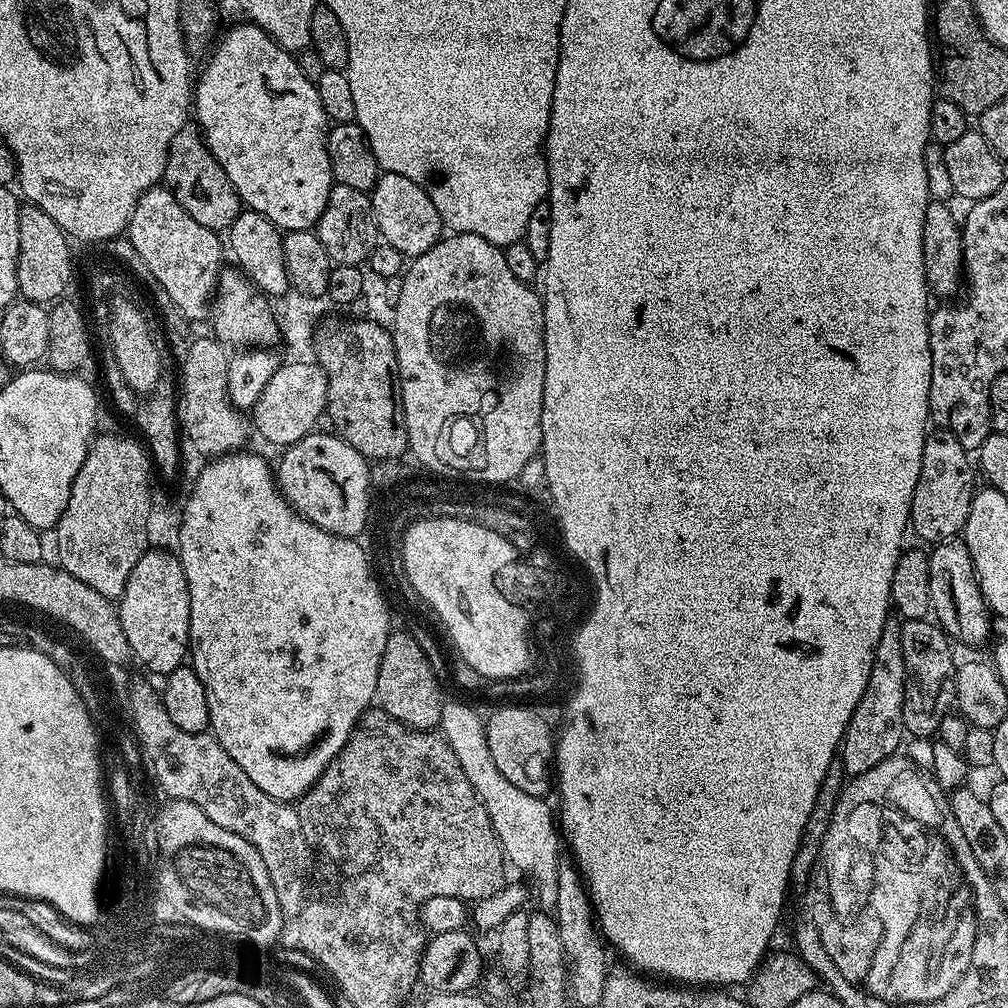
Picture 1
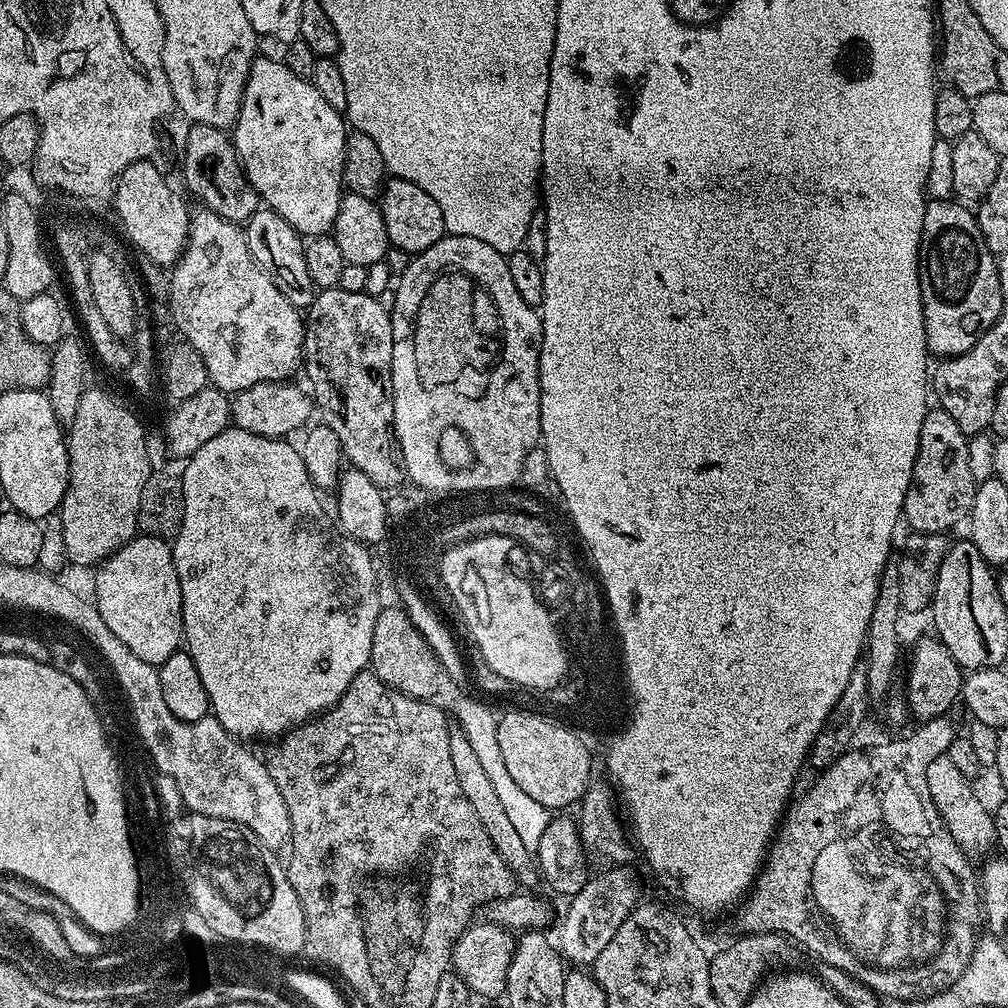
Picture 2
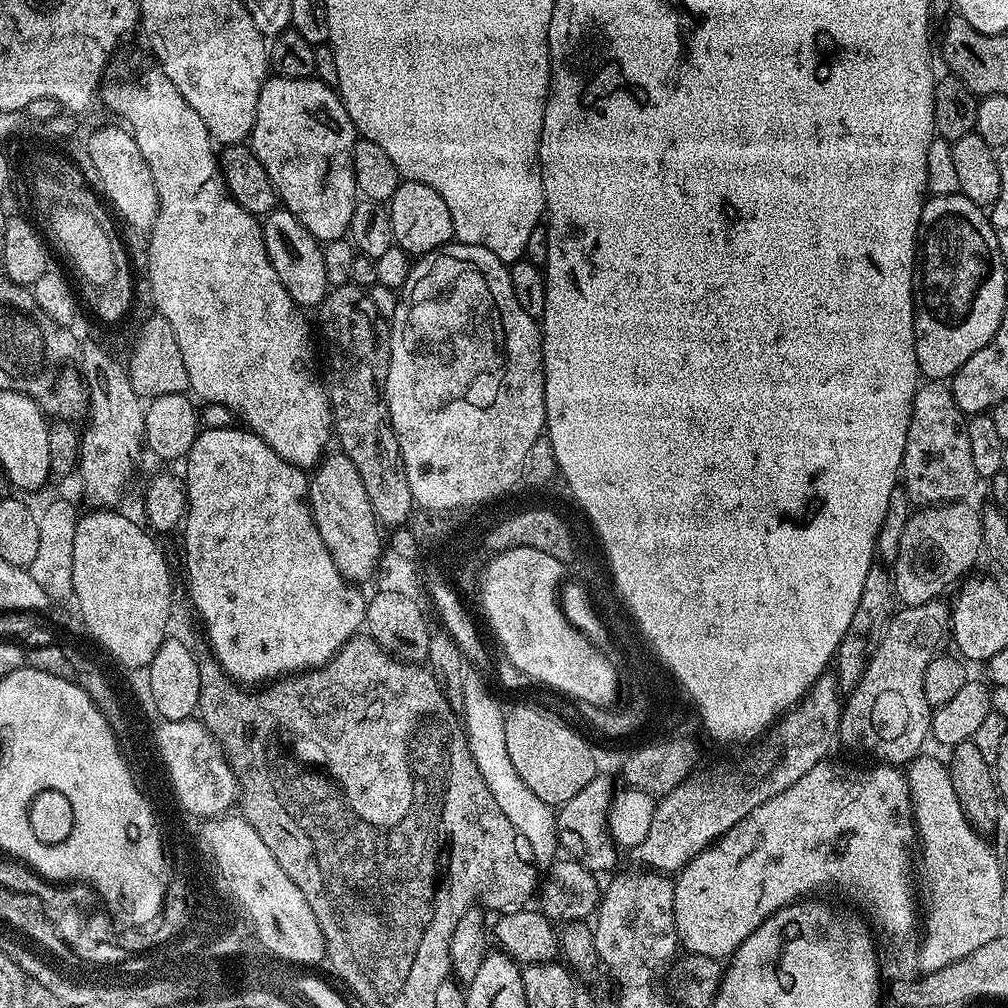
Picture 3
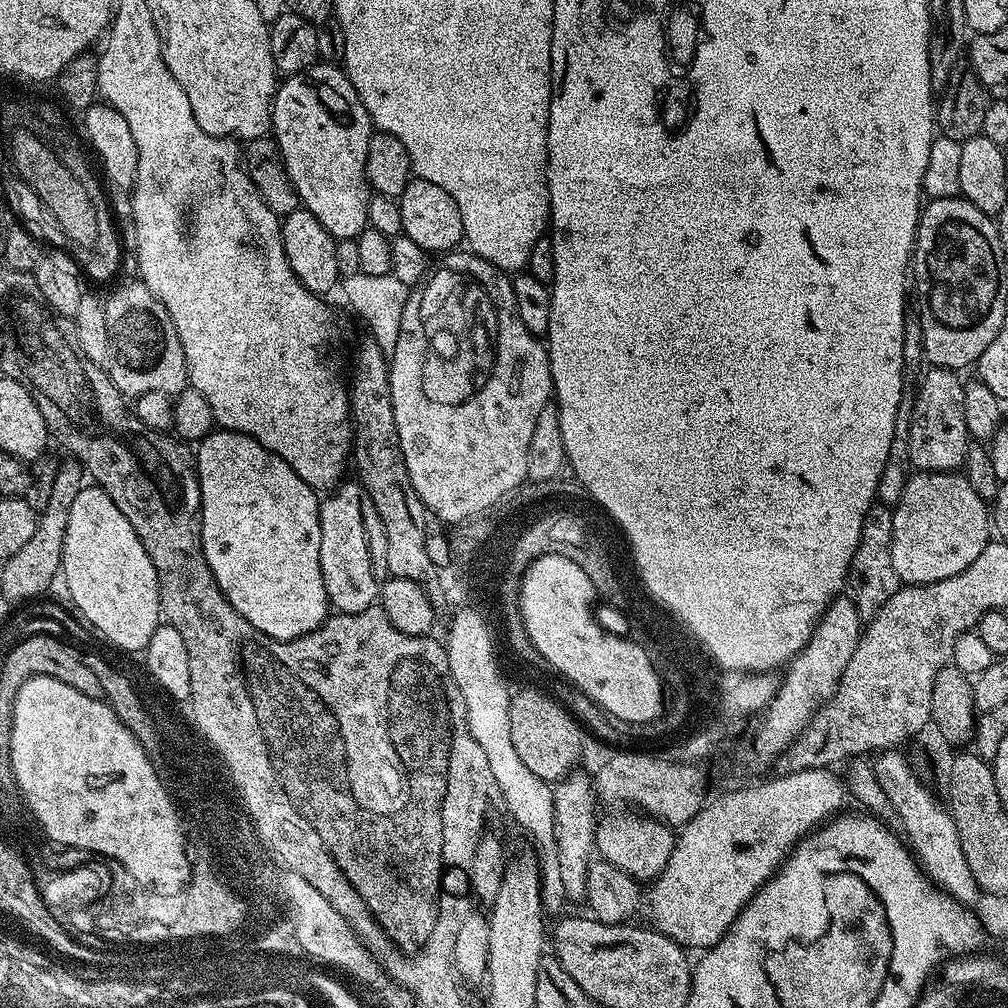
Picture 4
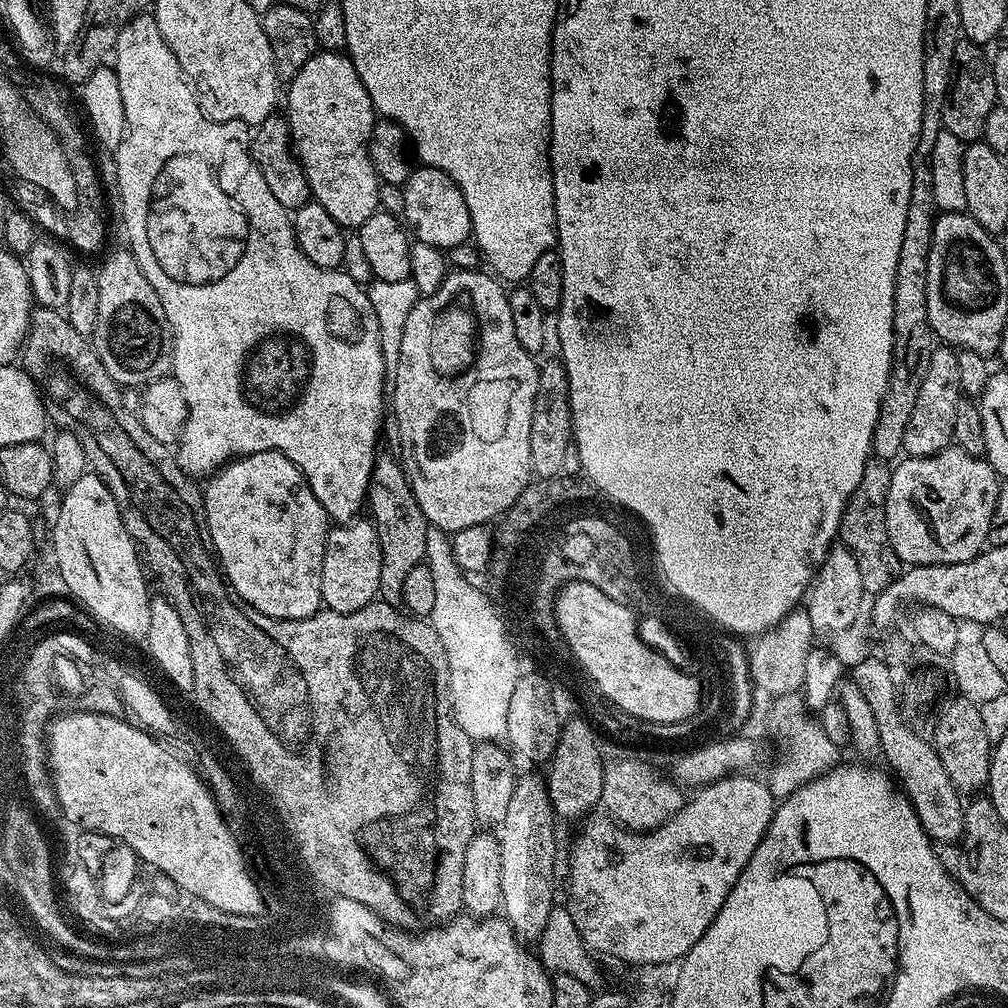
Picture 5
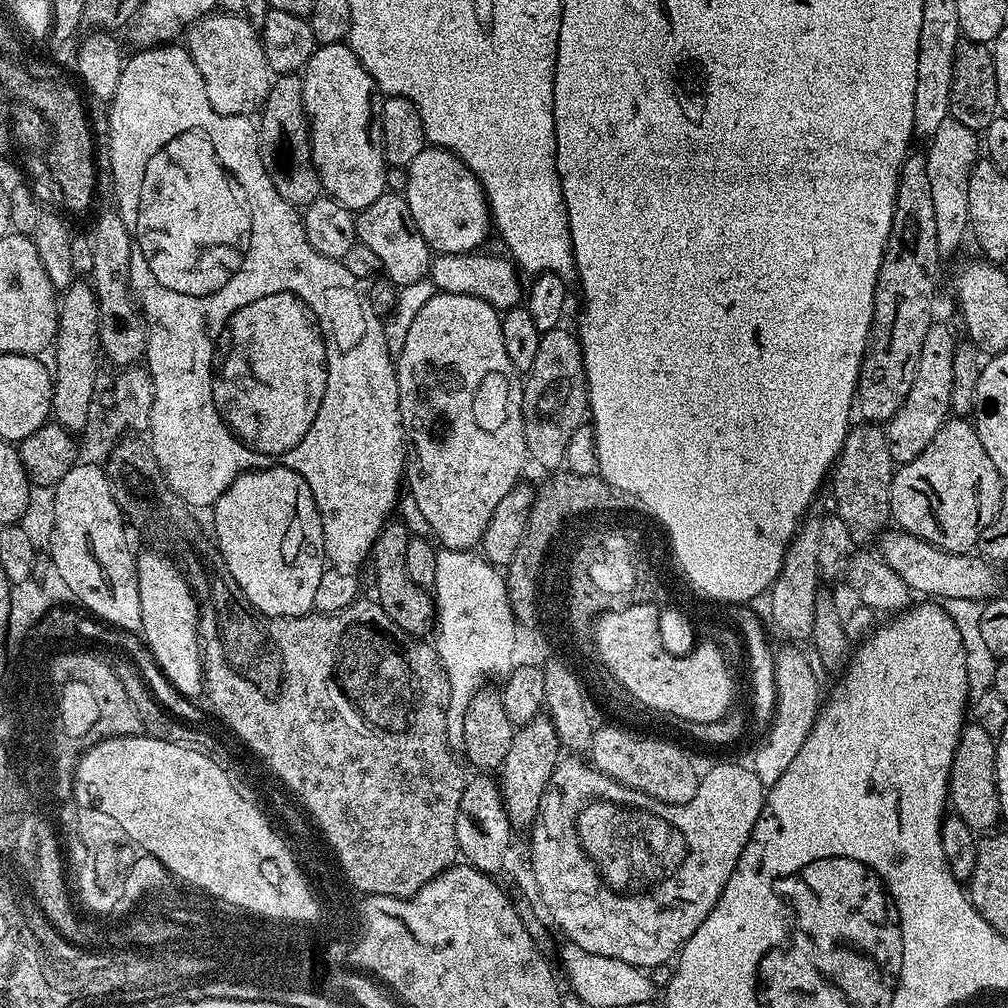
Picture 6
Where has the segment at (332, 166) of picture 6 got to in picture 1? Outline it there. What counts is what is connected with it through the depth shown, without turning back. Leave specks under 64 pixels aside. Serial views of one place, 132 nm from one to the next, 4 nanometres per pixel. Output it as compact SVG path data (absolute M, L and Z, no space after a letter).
M243 23L234 25L217 42L212 57L195 77L195 123L245 209L262 214L284 232L315 229L334 183L328 153L328 115L322 110L315 83L298 70L295 55L274 42L257 24Z

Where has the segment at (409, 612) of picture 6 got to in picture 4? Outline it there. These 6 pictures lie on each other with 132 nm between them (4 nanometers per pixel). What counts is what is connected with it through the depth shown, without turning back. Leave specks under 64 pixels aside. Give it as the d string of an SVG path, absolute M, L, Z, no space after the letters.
M373 339L365 341L356 352L356 369L352 372L352 380L350 376L354 468L356 464L360 471L358 482L366 494L370 494L386 530L386 566L389 577L408 578L419 584L429 584L435 581L438 571L426 555L430 516L410 482L410 474L402 458L390 394L390 360Z

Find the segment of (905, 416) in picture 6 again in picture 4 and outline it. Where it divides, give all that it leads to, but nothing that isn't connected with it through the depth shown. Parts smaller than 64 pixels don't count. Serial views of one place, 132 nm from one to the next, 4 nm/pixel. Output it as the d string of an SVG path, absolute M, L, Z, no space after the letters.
M950 368L927 369L924 381L916 392L916 400L912 404L912 421L908 431L908 453L912 468L921 472L956 472L963 469L966 450L970 443L970 437L966 426L966 417L963 413L963 390L965 381L959 380L957 373Z

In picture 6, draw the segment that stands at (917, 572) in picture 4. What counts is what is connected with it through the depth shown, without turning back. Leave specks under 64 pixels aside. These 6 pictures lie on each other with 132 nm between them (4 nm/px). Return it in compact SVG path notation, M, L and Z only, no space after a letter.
M949 418L918 458L895 469L888 507L891 519L910 535L916 535L944 551L971 553L980 543L982 530L986 530L998 514L1004 487L1006 484L1000 471L994 462L990 462L990 454L986 454L982 447L975 423L968 418Z

